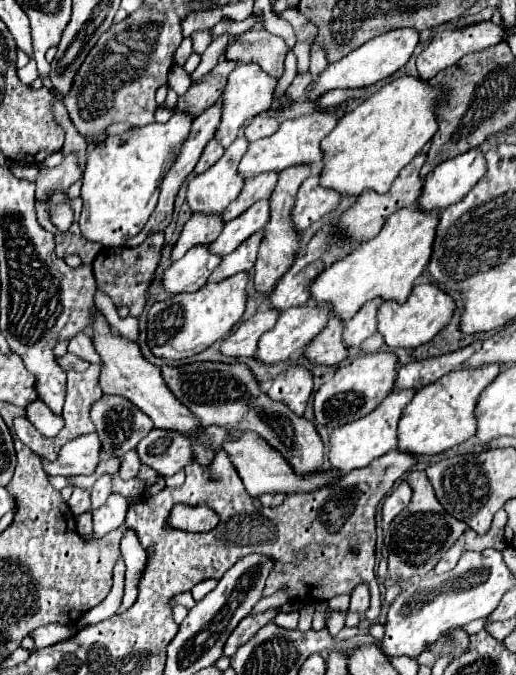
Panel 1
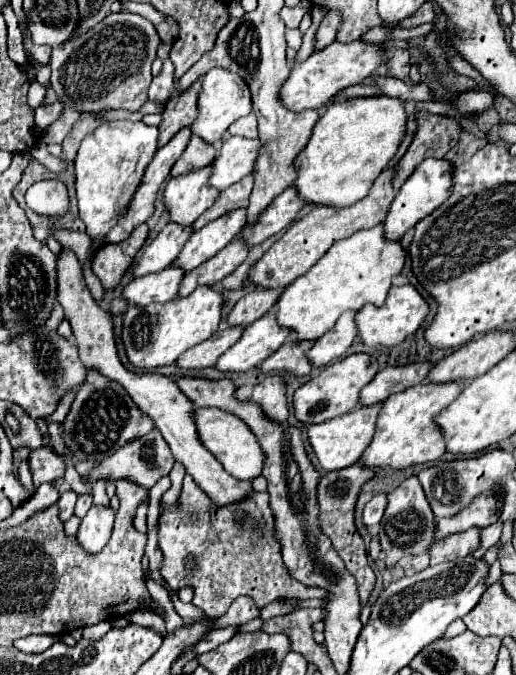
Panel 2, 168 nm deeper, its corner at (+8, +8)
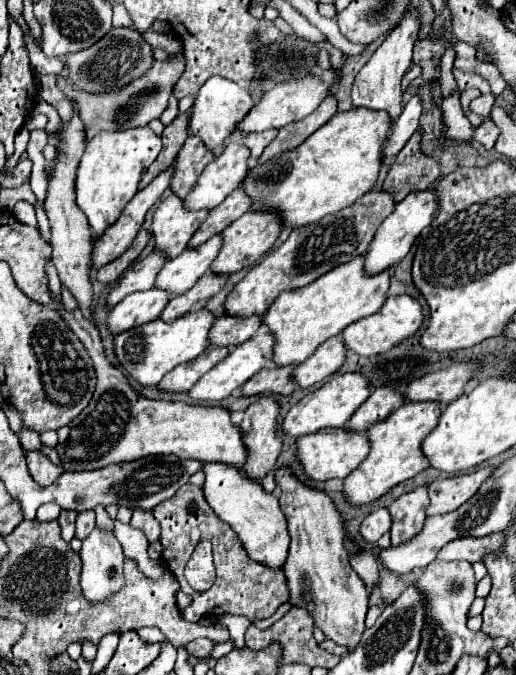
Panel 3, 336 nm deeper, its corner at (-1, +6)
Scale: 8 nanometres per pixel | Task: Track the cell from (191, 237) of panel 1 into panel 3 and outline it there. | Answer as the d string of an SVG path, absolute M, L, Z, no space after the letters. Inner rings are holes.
M150 253L146 259L136 261L126 269L122 279L116 283L116 287L106 297L106 307L112 309L116 303L120 303L126 295L136 291L148 291L154 287L154 279L162 265L166 263L166 257L162 253Z

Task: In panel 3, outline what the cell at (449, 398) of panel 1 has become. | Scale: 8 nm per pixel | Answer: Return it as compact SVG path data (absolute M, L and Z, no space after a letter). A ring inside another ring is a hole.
M432 401L404 403L388 419L370 425L370 429L366 429L366 437L370 441L370 453L360 463L360 467L344 479L342 495L346 497L346 501L356 507L378 501L394 485L412 479L422 469L426 469L428 461L420 451L420 443L436 427L440 413L442 413L440 403L432 403Z

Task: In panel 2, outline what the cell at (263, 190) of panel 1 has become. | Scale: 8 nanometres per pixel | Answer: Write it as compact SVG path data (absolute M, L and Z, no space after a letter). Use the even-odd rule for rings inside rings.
M253 173L243 177L241 181L233 183L231 187L227 187L225 191L221 191L219 199L193 223L193 229L201 229L203 225L207 225L209 221L237 209L237 207L247 207L249 205L249 193L253 189Z

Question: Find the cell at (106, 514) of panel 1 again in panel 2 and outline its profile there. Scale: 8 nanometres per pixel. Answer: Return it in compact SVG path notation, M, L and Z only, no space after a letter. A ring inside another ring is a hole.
M93 505L89 513L83 517L81 527L77 531L77 541L89 553L97 553L105 547L111 537L115 521L115 509L111 505Z

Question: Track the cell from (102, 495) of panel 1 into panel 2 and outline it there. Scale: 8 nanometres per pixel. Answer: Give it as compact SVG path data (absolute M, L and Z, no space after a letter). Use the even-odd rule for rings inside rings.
M87 493L87 495L79 495L77 505L75 505L75 515L77 515L77 517L83 517L83 515L89 511L91 505L93 505L93 495L91 495L91 493Z

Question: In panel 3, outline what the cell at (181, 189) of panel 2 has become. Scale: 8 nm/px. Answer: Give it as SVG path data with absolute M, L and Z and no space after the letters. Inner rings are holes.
M174 193L166 197L152 217L154 251L164 253L166 259L178 257L206 215L206 209L186 211L182 199L178 199Z

